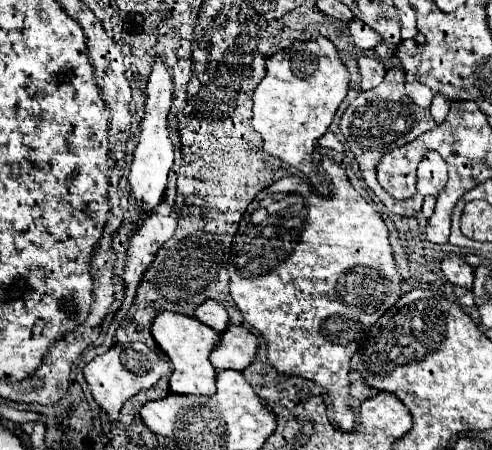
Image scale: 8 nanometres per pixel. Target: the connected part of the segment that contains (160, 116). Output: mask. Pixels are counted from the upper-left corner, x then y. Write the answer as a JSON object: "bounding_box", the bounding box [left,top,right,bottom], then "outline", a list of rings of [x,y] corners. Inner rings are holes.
{"bounding_box":[130,61,176,215],"outline":[[[156,61],[152,65],[152,73],[148,77],[148,87],[146,87],[146,109],[142,117],[142,135],[138,139],[136,151],[134,151],[134,161],[130,169],[130,185],[132,193],[136,199],[140,199],[140,205],[146,215],[152,215],[156,207],[162,201],[162,195],[166,191],[166,179],[170,173],[170,167],[174,163],[174,145],[168,135],[168,115],[172,109],[172,101],[176,99],[174,85],[172,85],[172,75],[168,67],[162,61]]]}

